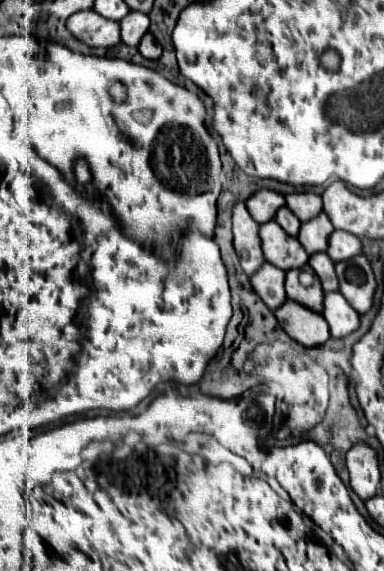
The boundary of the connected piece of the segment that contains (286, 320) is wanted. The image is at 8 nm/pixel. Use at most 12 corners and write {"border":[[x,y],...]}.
{"border":[[294,301],[274,311],[282,329],[304,347],[330,339],[320,313]]}

